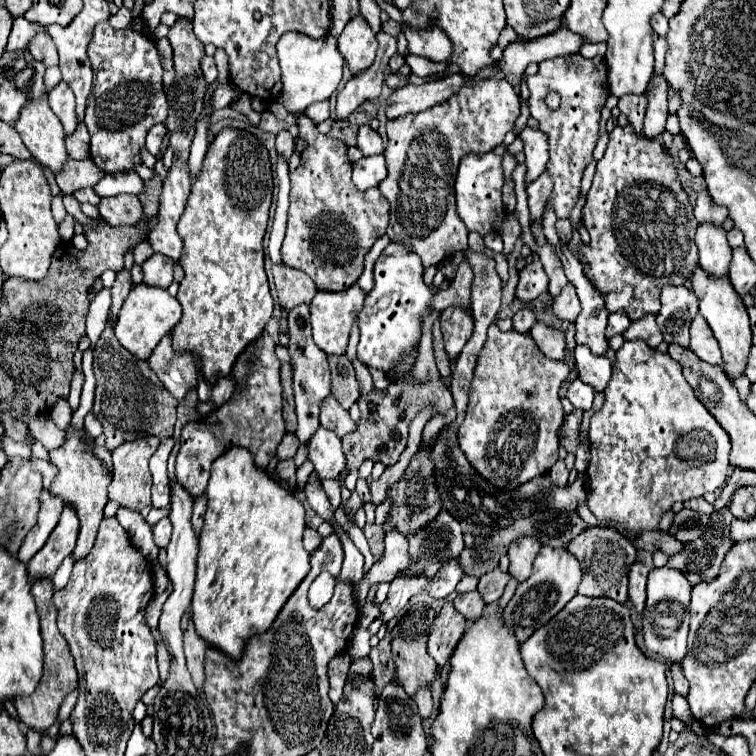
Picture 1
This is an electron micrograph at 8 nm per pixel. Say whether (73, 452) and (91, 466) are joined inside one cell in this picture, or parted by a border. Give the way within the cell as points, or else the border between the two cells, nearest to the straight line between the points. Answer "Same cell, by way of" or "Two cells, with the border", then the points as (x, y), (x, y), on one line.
Same cell, by way of (81, 461)

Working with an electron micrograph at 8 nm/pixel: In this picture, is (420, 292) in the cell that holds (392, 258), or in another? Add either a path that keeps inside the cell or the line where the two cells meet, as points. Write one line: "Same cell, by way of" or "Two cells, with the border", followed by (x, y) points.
Same cell, by way of (399, 278)

